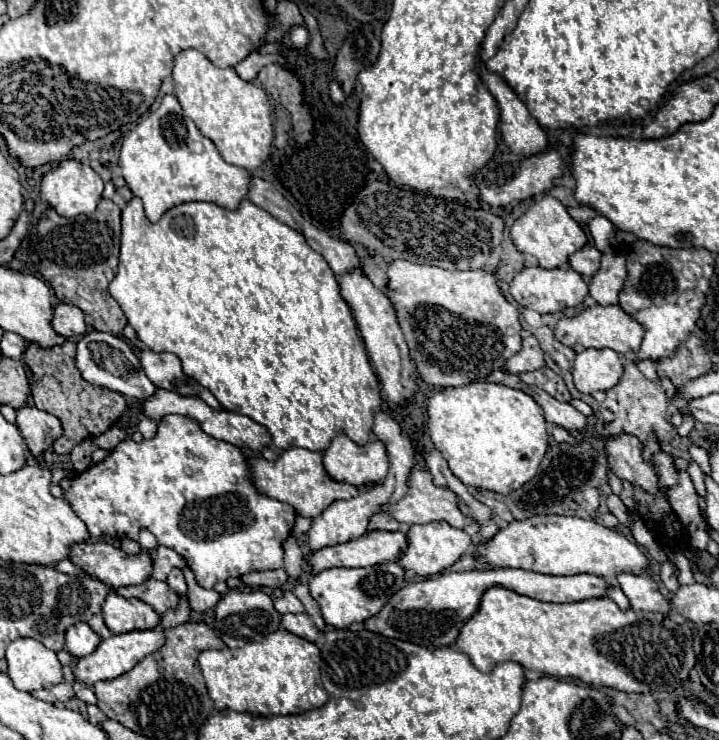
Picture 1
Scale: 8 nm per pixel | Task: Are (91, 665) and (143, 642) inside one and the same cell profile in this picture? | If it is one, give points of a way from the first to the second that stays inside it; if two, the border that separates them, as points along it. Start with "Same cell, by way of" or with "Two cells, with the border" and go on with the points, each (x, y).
Same cell, by way of (103, 658), (121, 652), (129, 655), (143, 643)

